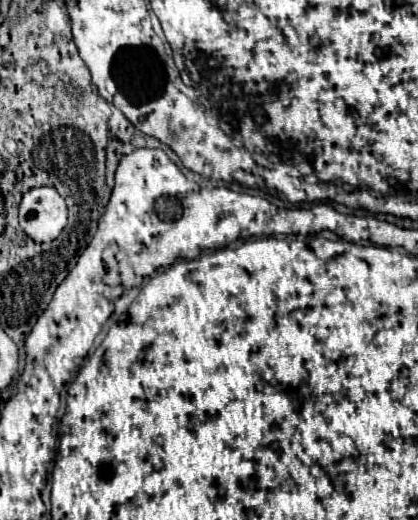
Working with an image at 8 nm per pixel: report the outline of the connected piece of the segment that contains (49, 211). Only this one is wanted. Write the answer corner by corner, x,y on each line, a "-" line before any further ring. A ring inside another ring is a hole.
54,187
30,189
20,203
20,227
36,243
54,241
66,227
68,209

